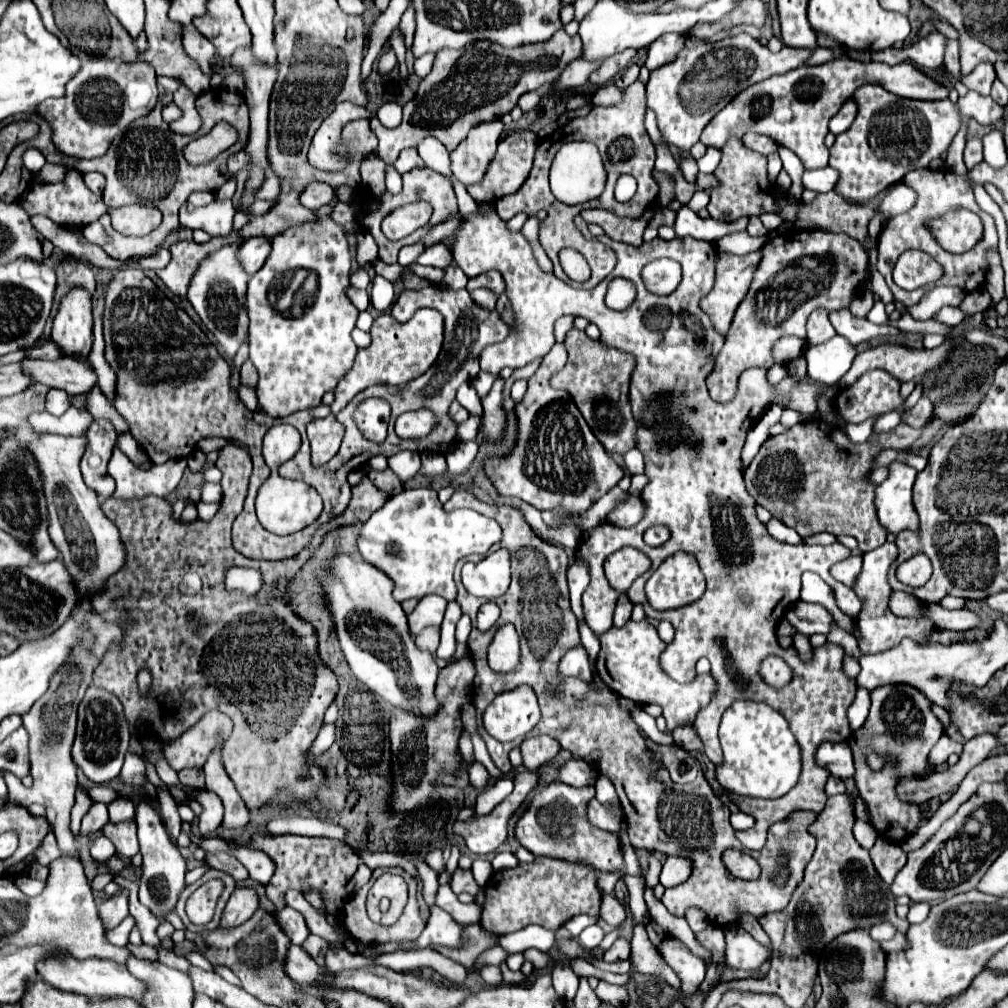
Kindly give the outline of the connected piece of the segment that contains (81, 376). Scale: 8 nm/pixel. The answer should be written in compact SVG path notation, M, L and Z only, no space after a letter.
M22 359L24 369L48 387L64 389L68 395L88 393L96 387L98 375L88 363L74 359L58 359L58 361L42 361L42 359Z

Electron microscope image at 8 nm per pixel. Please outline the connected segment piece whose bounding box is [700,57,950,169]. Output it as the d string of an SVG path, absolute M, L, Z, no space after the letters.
M844 57L816 67L796 67L784 75L774 75L766 81L760 81L758 85L750 85L748 89L738 93L718 115L714 115L714 121L704 127L700 141L706 147L724 149L730 137L744 139L748 131L760 133L768 135L778 145L794 151L802 159L806 169L826 167L828 147L824 145L824 137L828 133L828 121L838 113L844 101L864 83L878 83L898 97L918 101L940 101L946 99L950 91L948 87L928 79L912 63L900 63L890 67L886 63L856 61Z

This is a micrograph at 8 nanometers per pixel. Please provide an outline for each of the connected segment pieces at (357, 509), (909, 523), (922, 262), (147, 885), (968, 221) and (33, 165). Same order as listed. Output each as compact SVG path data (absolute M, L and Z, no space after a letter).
M364 479L360 485L352 489L352 499L350 505L346 507L344 513L334 517L330 521L330 527L342 527L342 525L352 525L352 523L364 523L376 509L380 509L388 501L388 495L372 485L370 479Z
M890 463L888 479L876 487L878 521L888 529L888 533L918 529L918 513L912 505L912 485L916 473L918 471L908 465Z
M922 251L902 253L892 273L894 283L906 291L914 291L922 285L936 283L940 275L942 267Z
M146 803L136 807L136 825L138 825L138 843L142 853L142 879L140 879L140 903L146 905L156 917L166 917L174 911L180 893L186 887L186 861L180 851L172 845L166 829L162 827L160 815Z
M970 211L948 213L926 223L938 243L950 253L966 253L982 239L982 221Z
M26 149L26 153L22 155L22 161L24 161L26 169L30 169L30 171L40 171L46 163L44 155L38 149Z

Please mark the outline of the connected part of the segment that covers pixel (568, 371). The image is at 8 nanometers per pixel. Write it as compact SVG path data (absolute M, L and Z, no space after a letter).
M572 329L566 335L564 345L568 349L568 363L560 373L552 377L552 385L572 393L576 407L584 415L598 441L606 447L606 451L624 455L634 447L636 437L636 419L632 417L628 401L630 377L636 365L634 357L630 353L608 347L602 341L592 341L580 329Z

